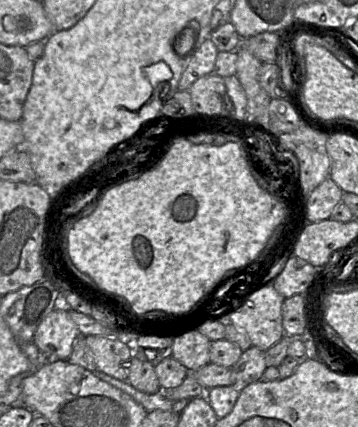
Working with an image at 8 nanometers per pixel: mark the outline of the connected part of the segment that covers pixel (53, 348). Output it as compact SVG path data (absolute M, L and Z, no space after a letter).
M70 308L52 310L38 325L32 342L45 360L68 360L80 331L69 315Z

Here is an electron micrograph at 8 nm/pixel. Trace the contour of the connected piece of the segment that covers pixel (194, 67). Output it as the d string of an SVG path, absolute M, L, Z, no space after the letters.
M206 39L188 60L178 83L178 90L188 91L189 87L199 78L214 73L218 49L211 39Z

